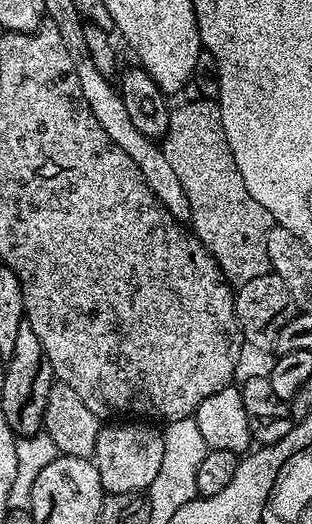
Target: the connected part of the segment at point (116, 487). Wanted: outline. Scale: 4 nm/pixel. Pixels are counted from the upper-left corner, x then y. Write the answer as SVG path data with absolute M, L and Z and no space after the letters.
M109 421L102 426L91 461L99 469L101 488L108 494L141 493L155 481L159 465L163 465L163 434L145 423L148 422Z

